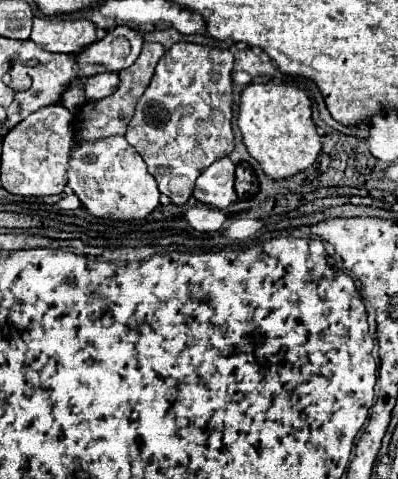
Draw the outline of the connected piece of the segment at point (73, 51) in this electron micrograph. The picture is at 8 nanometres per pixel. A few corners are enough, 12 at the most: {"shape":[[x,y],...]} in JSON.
{"shape":[[33,18],[31,40],[77,56],[97,42],[89,20]]}

